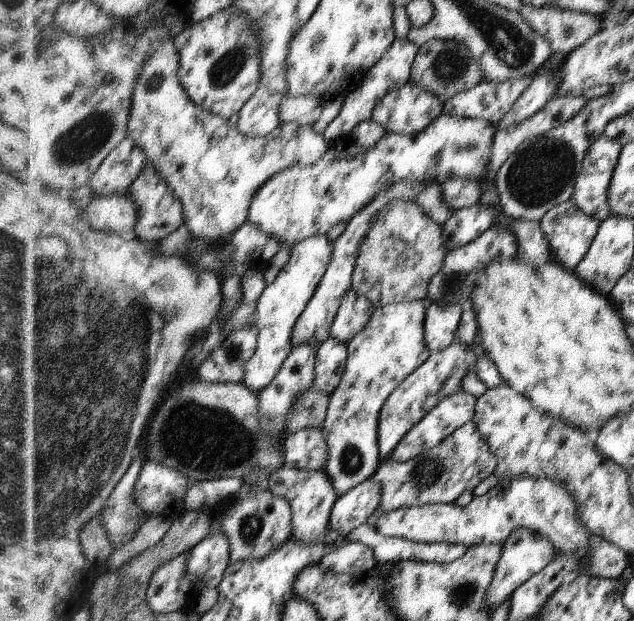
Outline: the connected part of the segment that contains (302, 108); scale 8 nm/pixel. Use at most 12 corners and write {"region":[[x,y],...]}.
{"region":[[311,94],[286,97],[280,123],[315,125],[322,103]]}

